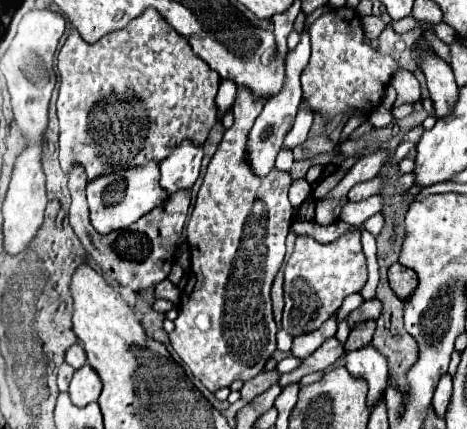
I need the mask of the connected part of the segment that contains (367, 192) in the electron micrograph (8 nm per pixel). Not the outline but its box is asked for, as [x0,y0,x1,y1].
[347,177,385,202]

